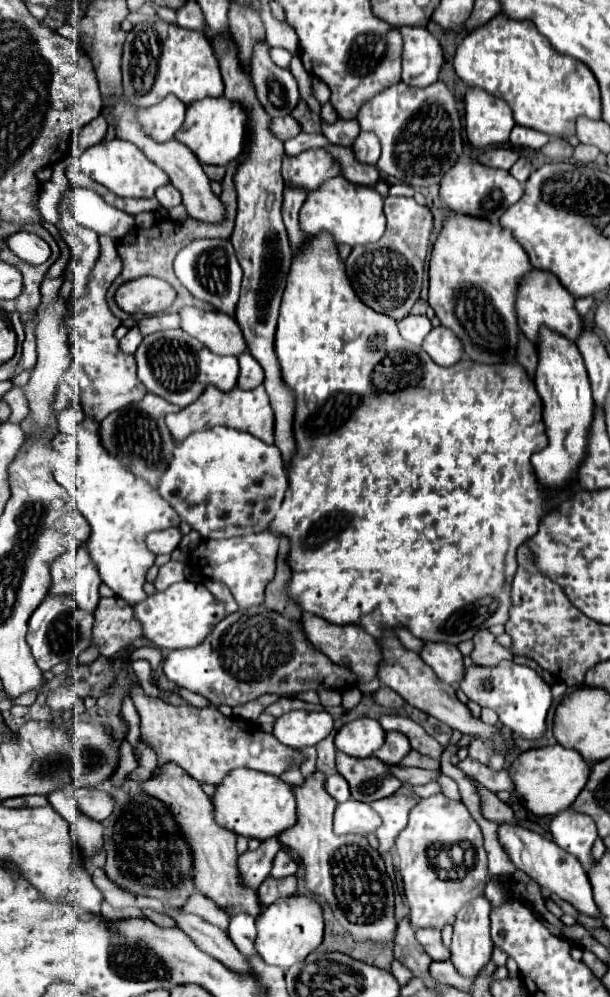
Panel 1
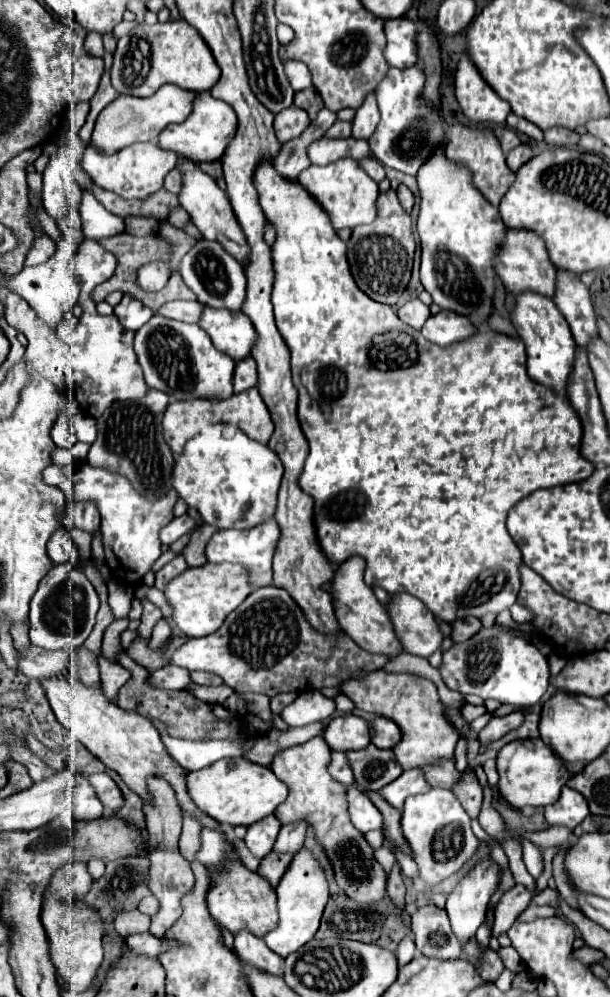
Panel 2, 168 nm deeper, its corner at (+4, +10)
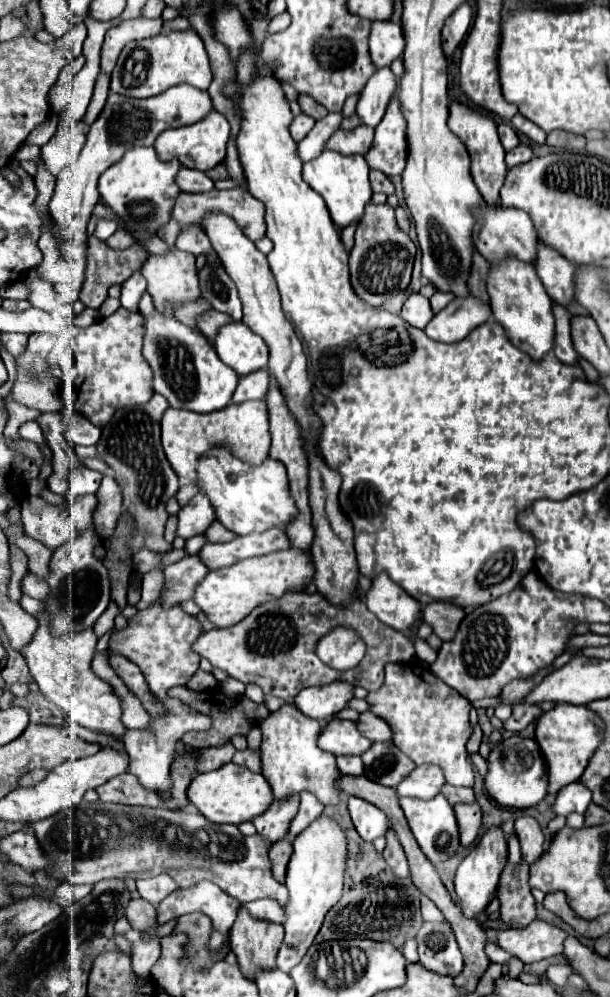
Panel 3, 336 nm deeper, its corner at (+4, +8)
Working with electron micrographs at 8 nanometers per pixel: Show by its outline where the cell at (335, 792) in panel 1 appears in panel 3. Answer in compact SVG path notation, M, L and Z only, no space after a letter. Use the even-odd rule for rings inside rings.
M338 756L338 768L346 776L360 776L362 760L360 760L360 756Z

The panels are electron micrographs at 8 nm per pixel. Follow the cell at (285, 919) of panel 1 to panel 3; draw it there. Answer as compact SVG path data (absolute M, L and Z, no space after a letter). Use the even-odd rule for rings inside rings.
M320 816L314 820L304 832L300 832L294 840L294 854L288 862L286 870L286 888L288 900L282 906L286 922L284 922L284 942L278 950L276 966L282 972L290 972L298 960L312 946L326 912L342 898L342 880L346 868L346 836L340 826L328 816Z

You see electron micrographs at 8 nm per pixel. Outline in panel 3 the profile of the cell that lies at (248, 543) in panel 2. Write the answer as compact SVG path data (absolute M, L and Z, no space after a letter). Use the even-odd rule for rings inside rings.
M270 528L262 534L236 536L234 540L224 544L204 544L198 556L208 566L208 570L214 570L214 568L226 568L228 564L234 564L244 558L262 556L286 548L288 548L286 532L282 532L282 528Z

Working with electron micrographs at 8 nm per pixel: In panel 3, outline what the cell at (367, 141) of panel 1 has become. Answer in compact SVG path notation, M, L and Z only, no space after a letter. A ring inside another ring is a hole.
M390 68L376 70L376 74L368 80L364 90L360 92L360 100L356 106L356 114L364 126L376 128L386 112L386 104L390 102L390 96L394 94L394 88L398 82L394 80L394 74Z

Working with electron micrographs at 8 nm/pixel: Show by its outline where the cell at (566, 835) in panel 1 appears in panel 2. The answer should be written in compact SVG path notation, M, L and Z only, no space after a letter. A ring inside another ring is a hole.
M568 786L562 788L562 794L554 804L548 804L544 808L544 816L552 826L560 824L560 826L568 826L572 830L588 814L590 814L590 810L588 810L586 798L582 798L582 794L578 794L578 790L570 790Z

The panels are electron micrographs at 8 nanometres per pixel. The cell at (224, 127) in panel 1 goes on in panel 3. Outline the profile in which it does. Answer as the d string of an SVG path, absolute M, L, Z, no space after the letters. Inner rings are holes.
M212 110L208 112L208 116L204 116L200 122L194 122L190 126L180 126L180 128L172 128L172 130L164 130L158 140L154 142L154 148L160 156L160 160L170 160L170 158L178 158L182 166L186 168L196 168L196 170L210 170L216 164L220 164L226 156L226 142L230 136L230 124L226 120L226 116L222 116L220 112Z

